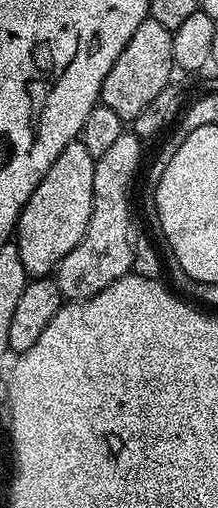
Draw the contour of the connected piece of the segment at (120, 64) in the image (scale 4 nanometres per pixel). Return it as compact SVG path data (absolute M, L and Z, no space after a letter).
M148 16L140 28L132 32L132 40L128 40L124 52L116 56L112 72L104 76L101 105L112 108L112 112L124 120L133 120L156 100L156 96L160 96L160 92L164 92L166 86L171 85L173 74L176 74L176 67L172 60L172 31Z

